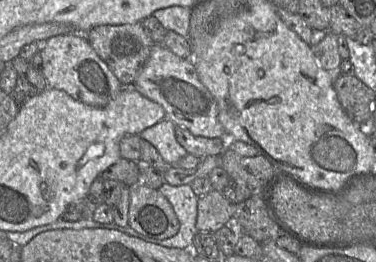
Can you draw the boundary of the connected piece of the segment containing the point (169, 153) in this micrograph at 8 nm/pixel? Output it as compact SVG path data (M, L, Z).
M165 118L138 134L141 139L152 144L169 165L176 164L188 154L176 139L175 127L174 122Z

